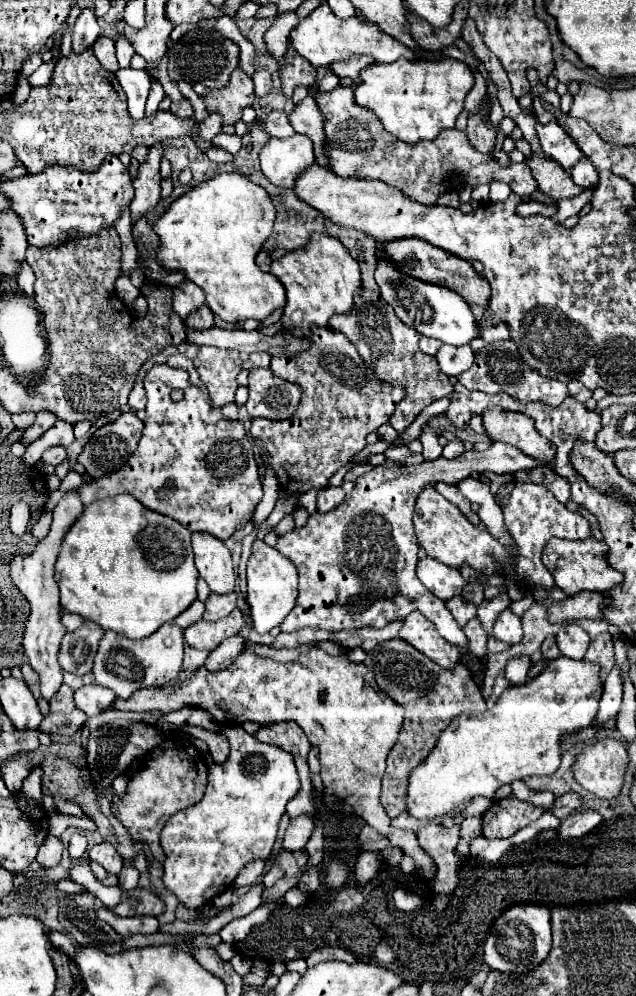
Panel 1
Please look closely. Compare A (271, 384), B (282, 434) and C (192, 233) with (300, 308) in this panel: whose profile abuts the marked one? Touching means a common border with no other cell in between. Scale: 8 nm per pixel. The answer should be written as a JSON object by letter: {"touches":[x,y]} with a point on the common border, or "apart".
{"A":"apart","B":{"touches":[316,326]},"C":{"touches":[283,287]}}

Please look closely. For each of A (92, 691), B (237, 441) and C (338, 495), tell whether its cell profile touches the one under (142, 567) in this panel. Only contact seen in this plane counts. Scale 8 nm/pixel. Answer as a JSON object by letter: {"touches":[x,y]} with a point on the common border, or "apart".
{"A":"apart","B":{"touches":[145,507]},"C":"apart"}

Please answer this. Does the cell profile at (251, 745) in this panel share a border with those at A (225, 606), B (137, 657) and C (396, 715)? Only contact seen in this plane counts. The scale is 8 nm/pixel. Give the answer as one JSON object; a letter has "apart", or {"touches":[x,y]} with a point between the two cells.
{"A":"apart","B":"apart","C":{"touches":[231,725]}}

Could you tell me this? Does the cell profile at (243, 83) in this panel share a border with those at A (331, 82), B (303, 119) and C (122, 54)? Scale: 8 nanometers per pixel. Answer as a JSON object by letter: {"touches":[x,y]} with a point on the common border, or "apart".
{"A":"apart","B":"apart","C":"apart"}

